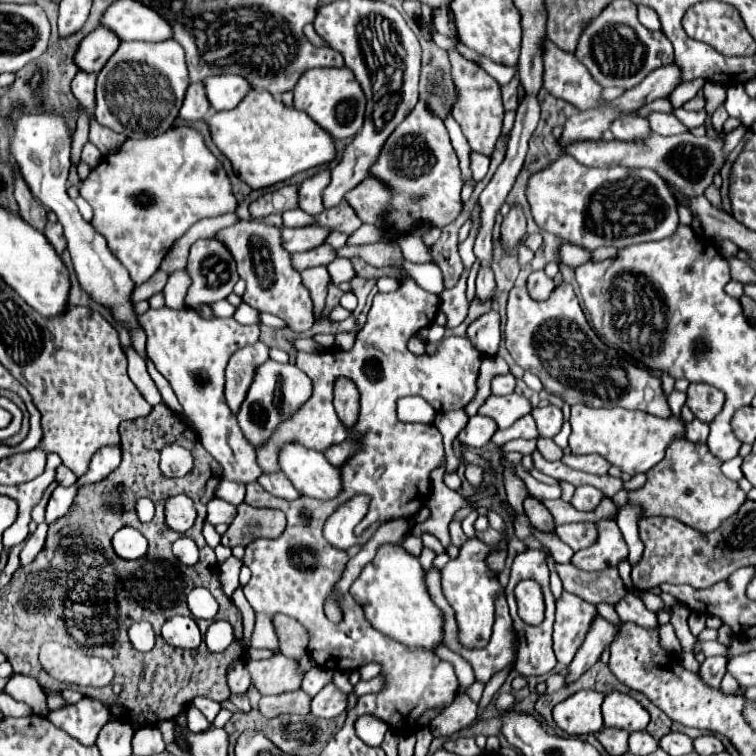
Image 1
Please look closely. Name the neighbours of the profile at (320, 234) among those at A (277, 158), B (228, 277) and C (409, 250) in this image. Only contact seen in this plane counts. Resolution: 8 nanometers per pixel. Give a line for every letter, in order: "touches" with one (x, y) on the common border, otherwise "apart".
A: apart
B: apart
C: apart

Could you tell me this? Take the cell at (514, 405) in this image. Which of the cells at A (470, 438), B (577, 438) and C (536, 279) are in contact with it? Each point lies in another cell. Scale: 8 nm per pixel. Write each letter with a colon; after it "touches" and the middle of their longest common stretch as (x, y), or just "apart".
A: touches (491, 418)
B: apart
C: apart

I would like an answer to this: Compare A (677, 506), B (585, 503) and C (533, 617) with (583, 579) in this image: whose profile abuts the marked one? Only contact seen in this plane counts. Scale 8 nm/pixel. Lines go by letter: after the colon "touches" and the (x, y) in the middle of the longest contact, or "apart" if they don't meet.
A: apart
B: apart
C: apart

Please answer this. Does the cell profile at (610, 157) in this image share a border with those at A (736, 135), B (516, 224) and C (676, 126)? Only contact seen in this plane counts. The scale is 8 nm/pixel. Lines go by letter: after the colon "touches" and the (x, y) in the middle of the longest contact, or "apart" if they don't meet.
A: touches (724, 140)
B: apart
C: touches (668, 135)

